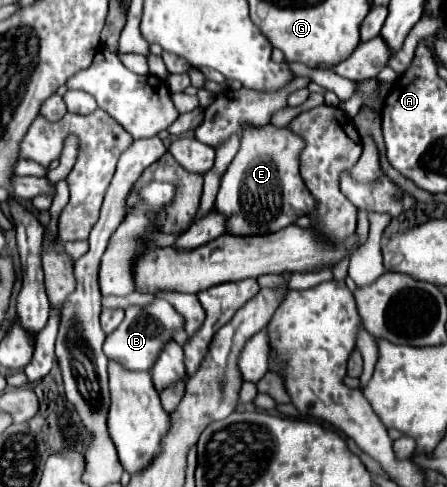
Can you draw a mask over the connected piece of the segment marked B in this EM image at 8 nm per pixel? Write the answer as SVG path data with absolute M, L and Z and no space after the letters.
M153 298L153 302L147 306L129 306L125 310L125 318L119 324L119 328L105 338L103 352L107 354L107 358L119 360L119 364L123 364L129 370L147 372L153 368L157 356L161 354L161 348L165 348L165 344L173 340L173 334L177 330L183 330L183 326L183 316L167 300Z

